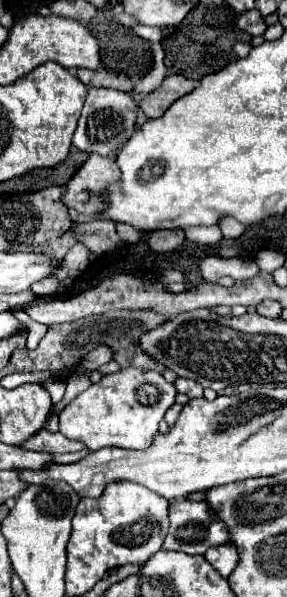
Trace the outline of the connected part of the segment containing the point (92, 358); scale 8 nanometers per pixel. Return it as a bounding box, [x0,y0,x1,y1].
[81,345,111,369]

